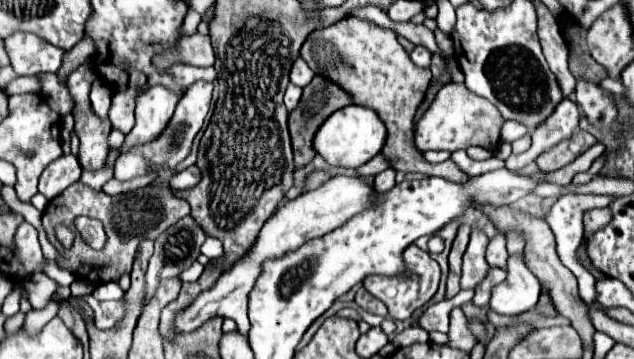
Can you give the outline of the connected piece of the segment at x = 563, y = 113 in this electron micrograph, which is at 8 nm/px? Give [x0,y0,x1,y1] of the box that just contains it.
[508,99,580,169]

